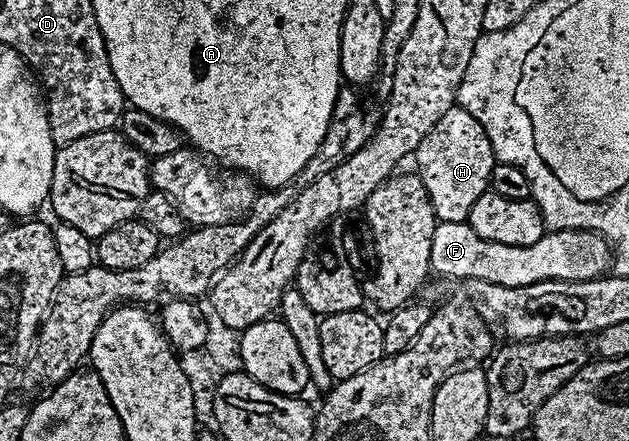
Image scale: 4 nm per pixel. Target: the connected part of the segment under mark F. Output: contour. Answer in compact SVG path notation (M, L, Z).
M466 222L436 223L433 234L431 270L436 277L452 276L455 280L479 280L480 285L516 288L546 280L597 280L608 275L612 268L612 245L599 232L589 232L586 228L544 231L541 242L533 242L533 246L489 242Z

